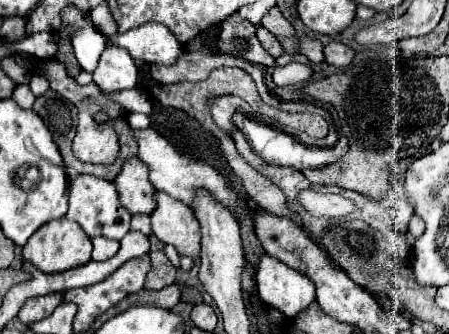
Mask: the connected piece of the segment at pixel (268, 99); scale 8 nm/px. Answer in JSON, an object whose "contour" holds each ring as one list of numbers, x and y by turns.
{"contour":[[196,51,196,53,182,53,180,55,180,61,176,63,176,65,172,65,172,67,160,67,160,65,152,65,152,77,154,77,154,81,158,81,158,83,162,83,162,85,172,85,172,83,182,83,182,81,192,81,192,83,196,83,196,81,200,81,200,79,206,79,208,75,210,75,210,71,212,69,216,69,216,67,222,67,222,65,228,65,228,67,240,67,240,69,244,69,254,81,256,81,256,87,258,87,258,93,260,93,260,97,262,97,262,101,266,103,266,105,272,105,272,107,276,107,276,109,282,109,282,111,310,111,310,113,318,113,318,115,322,115,324,119,330,119,330,113,326,111,326,109,322,109,322,107,316,107,316,105,312,105,312,103,302,103,302,101,280,101,280,99,276,99,274,95,270,95,270,91,266,89,266,83,264,83,264,73,256,67,256,65,252,65,252,63,248,63,248,61,244,61,244,59,238,59,238,57,232,57,232,55,206,55,206,53,200,53,200,51]]}

